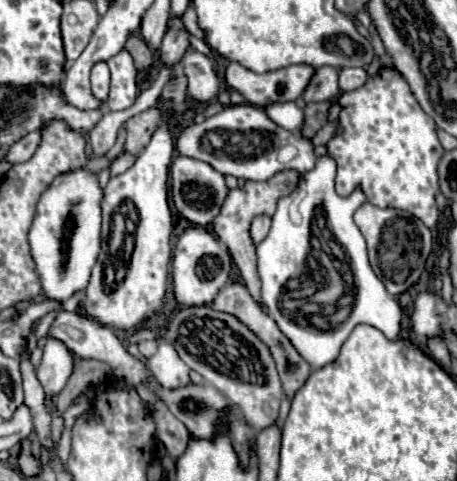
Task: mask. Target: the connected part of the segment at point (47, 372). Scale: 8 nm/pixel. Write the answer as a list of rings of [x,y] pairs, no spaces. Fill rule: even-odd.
[[[50,334],[46,336],[42,364],[38,368],[38,380],[46,386],[46,404],[50,406],[50,394],[58,394],[74,372],[72,352]]]

